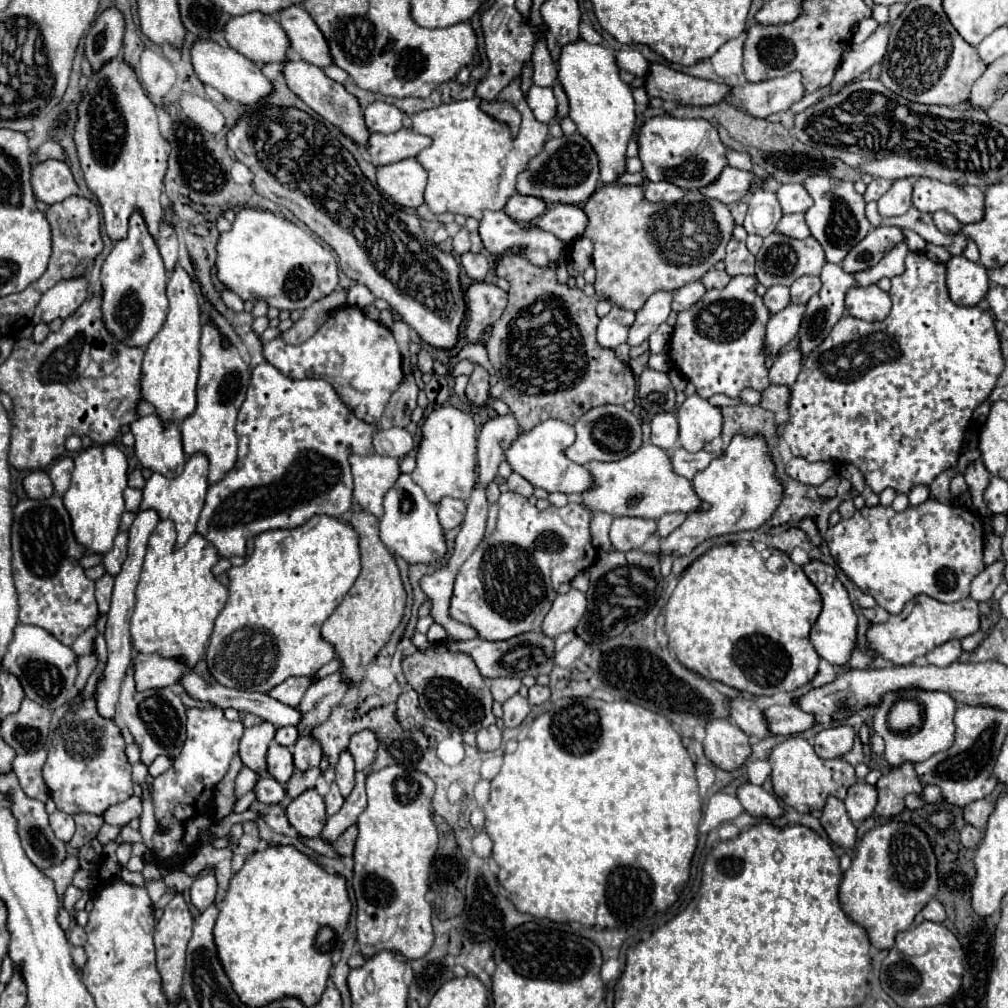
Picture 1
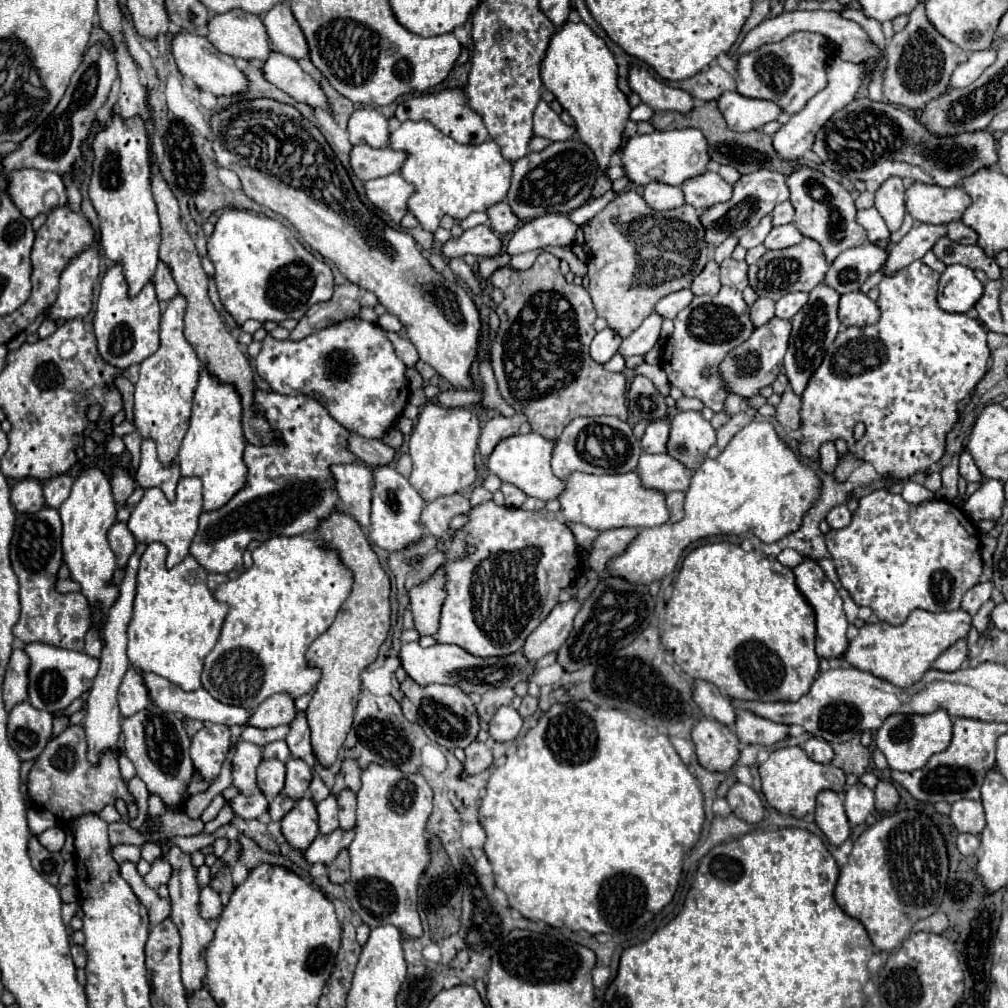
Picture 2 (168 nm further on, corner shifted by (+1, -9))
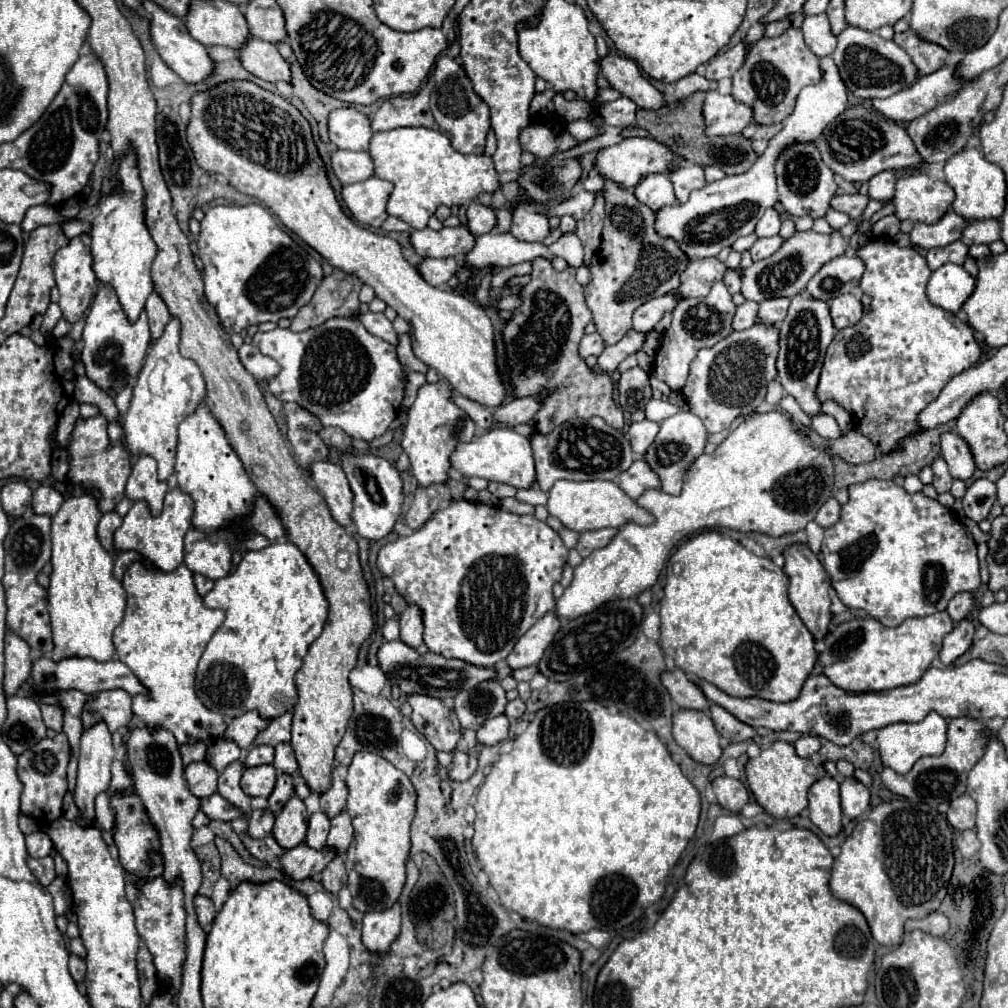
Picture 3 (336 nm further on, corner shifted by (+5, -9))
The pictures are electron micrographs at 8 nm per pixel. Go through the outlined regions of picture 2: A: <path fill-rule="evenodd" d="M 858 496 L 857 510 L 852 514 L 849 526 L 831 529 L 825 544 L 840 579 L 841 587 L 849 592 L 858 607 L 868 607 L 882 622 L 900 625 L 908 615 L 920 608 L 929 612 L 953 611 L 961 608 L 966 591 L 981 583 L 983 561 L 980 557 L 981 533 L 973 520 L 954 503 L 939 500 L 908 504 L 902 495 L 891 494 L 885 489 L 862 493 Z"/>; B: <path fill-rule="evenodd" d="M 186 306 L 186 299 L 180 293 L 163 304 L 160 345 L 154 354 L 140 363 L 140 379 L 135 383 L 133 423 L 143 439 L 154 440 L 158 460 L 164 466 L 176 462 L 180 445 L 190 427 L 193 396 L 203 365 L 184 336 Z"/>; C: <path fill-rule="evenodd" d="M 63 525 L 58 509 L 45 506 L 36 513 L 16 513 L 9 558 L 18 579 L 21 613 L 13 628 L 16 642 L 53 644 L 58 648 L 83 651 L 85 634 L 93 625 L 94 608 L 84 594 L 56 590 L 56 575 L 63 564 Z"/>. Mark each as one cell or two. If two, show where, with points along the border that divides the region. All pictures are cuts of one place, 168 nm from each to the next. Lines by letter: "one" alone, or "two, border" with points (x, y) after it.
A: one
B: one
C: one

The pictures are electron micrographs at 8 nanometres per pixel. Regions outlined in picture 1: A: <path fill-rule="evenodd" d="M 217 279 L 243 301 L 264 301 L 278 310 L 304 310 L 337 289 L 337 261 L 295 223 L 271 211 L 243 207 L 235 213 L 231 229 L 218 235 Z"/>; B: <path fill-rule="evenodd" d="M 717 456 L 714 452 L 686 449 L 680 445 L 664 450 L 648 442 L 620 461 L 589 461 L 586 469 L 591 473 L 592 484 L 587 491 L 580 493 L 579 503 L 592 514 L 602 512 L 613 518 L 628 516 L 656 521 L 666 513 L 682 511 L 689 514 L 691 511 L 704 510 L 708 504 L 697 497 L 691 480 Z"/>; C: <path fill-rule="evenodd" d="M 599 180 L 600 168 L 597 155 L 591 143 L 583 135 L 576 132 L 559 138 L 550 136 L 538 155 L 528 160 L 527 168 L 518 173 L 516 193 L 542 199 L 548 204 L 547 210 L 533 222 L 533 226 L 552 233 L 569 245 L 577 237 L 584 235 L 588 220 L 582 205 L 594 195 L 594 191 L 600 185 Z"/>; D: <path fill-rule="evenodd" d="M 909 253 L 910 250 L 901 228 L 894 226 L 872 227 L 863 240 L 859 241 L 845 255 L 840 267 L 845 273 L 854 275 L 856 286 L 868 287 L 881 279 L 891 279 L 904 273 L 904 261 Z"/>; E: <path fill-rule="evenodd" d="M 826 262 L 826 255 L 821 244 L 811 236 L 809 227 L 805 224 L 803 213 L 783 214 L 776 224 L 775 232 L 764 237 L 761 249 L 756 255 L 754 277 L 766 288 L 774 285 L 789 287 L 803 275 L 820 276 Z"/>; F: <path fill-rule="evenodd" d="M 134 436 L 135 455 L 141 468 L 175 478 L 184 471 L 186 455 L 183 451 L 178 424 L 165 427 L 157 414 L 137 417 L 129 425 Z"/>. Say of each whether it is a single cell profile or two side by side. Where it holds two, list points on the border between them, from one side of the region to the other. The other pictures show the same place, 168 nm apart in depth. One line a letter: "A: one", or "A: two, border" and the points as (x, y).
A: one
B: two, border (666, 450), (671, 468), (680, 476), (690, 480)
C: two, border (549, 205), (552, 203), (569, 203), (581, 206)
D: two, border (904, 240), (895, 244), (875, 264), (853, 274)
E: two, border (774, 232), (800, 239), (810, 236)
F: one

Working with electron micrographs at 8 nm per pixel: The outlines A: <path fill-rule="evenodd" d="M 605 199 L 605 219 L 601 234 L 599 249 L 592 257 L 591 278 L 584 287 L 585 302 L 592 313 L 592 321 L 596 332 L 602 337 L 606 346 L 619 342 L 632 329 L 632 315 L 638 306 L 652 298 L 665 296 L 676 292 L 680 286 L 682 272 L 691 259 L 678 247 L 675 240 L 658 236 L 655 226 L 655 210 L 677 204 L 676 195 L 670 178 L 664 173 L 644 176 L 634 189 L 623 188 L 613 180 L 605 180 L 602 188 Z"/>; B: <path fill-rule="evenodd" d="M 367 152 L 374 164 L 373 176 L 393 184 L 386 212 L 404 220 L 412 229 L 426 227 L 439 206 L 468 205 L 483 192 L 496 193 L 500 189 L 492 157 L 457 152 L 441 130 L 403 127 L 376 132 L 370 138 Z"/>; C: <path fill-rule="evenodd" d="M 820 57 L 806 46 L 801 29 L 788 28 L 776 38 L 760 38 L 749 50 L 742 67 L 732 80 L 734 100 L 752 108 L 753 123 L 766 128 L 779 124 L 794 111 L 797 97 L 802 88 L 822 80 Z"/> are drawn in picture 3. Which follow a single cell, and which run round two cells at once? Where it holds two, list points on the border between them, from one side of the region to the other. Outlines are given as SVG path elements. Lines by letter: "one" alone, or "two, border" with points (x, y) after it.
A: two, border (633, 189), (634, 195), (654, 211)
B: one
C: one

